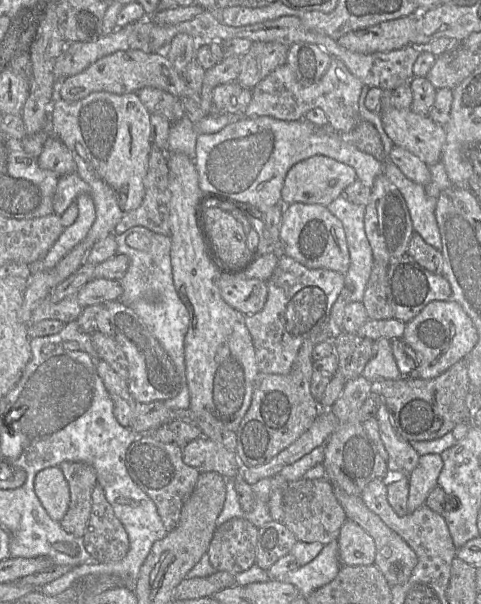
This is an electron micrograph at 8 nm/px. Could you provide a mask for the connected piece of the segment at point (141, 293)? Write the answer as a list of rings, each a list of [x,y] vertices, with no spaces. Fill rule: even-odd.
[[[135,226],[121,235],[116,235],[116,242],[117,253],[128,256],[130,260],[129,268],[120,280],[123,293],[119,301],[130,306],[140,316],[167,352],[180,376],[180,392],[176,397],[164,401],[165,405],[170,409],[188,409],[190,394],[185,372],[185,337],[190,324],[190,315],[174,284],[171,237],[142,226]]]

